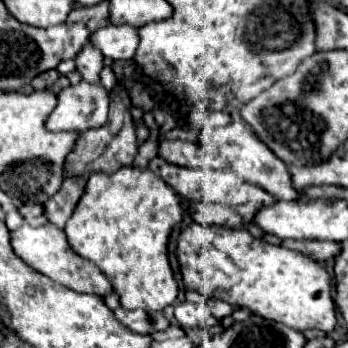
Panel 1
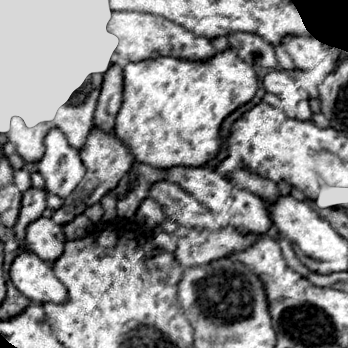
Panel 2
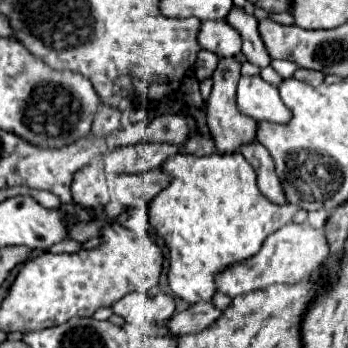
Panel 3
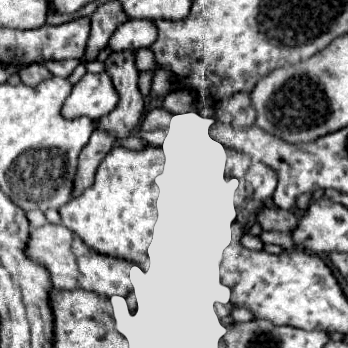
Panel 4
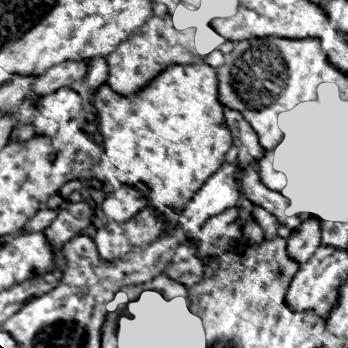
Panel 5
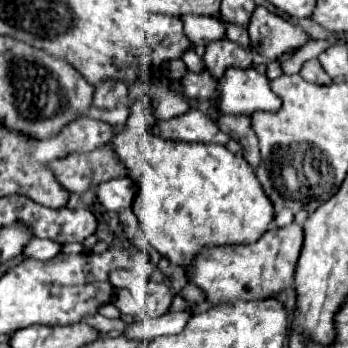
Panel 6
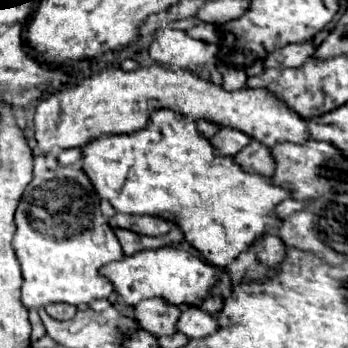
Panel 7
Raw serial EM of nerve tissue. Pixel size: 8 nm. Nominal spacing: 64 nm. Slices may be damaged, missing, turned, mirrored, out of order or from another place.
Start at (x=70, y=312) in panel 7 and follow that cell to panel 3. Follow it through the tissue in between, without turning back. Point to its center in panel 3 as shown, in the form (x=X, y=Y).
(x=314, y=78)

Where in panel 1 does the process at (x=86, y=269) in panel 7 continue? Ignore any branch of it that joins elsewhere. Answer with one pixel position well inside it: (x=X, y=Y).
(x=4, y=133)

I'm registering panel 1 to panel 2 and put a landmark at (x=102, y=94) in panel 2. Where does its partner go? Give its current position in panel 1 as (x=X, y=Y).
(x=66, y=184)

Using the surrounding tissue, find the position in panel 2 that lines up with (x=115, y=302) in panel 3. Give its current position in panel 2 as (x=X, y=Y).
(x=304, y=120)

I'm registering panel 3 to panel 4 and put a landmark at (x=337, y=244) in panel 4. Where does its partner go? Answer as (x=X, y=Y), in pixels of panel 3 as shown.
(x=10, y=244)

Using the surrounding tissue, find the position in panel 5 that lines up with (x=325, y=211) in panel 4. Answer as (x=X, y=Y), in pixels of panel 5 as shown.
(x=46, y=266)

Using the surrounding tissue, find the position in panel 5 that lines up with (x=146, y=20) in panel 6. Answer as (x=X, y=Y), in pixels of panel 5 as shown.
(x=272, y=295)

